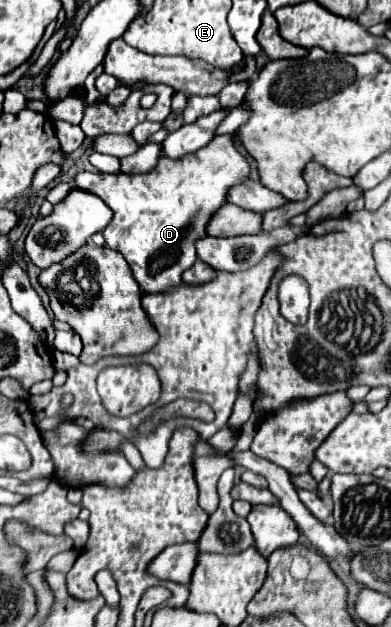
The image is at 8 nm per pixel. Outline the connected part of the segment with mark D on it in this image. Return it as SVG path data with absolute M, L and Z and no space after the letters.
M216 136L206 148L194 152L194 156L186 156L186 160L166 160L160 156L158 166L146 174L102 174L102 172L80 172L76 176L76 188L92 192L100 196L112 210L114 218L104 228L106 246L120 252L136 282L140 284L144 294L164 294L182 284L182 272L188 270L196 262L194 242L206 236L206 224L212 214L226 202L226 192L230 186L248 180L250 166L246 158L236 150L232 136Z

